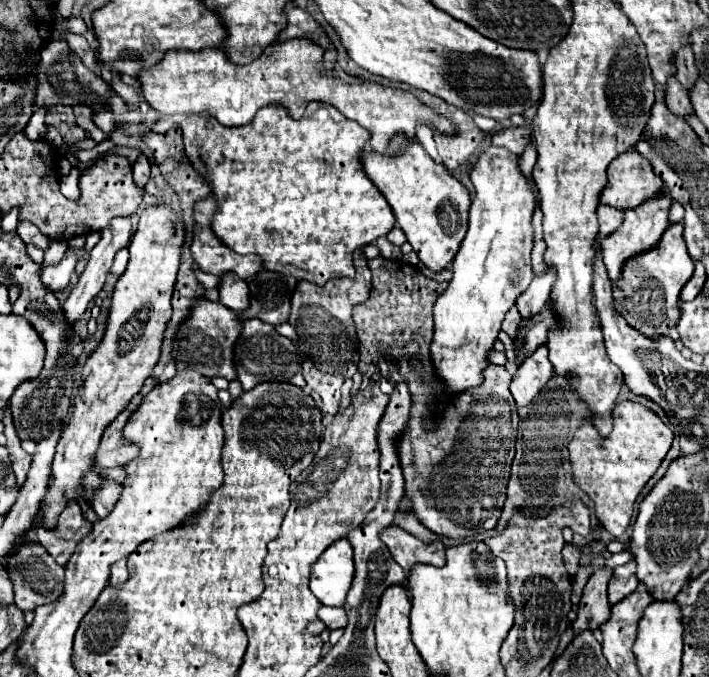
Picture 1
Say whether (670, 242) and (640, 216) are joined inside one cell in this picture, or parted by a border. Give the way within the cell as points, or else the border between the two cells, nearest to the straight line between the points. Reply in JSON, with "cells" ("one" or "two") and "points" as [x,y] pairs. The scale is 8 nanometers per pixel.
{"cells":"two","points":[[612,282],[617,282],[621,278],[622,268],[629,259],[654,249],[659,244],[663,233],[665,233],[670,224]]}

